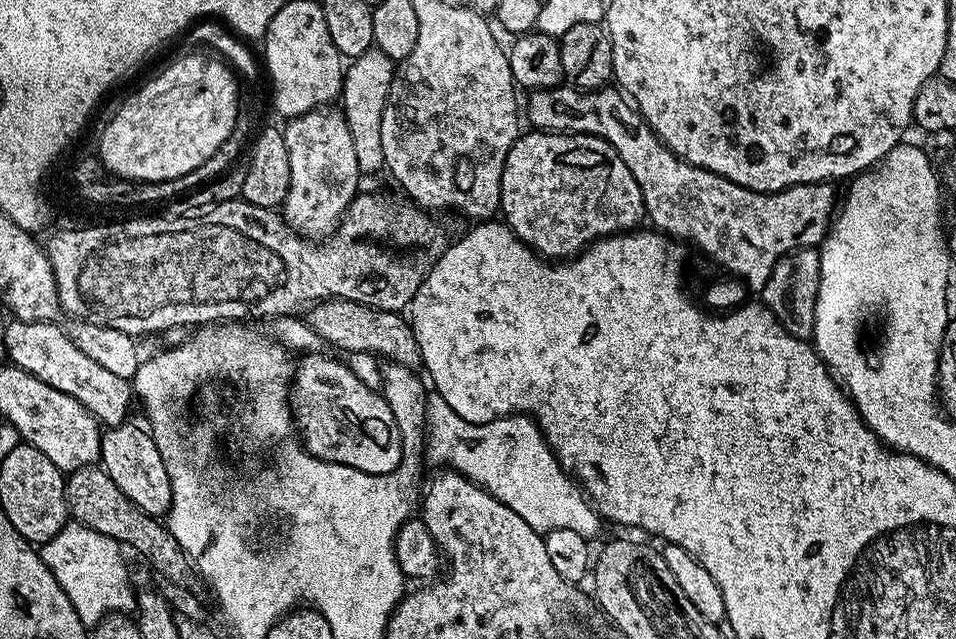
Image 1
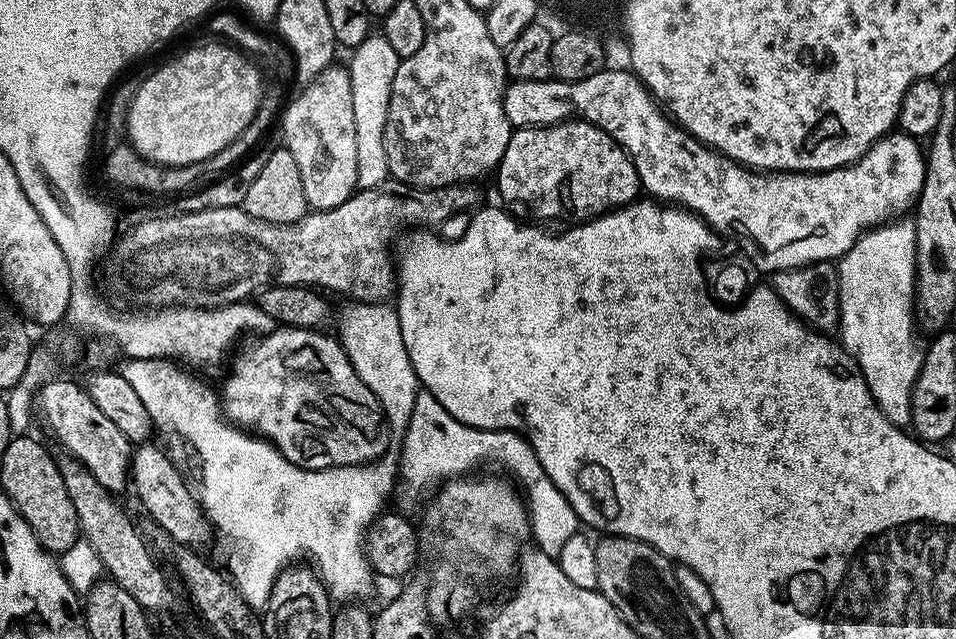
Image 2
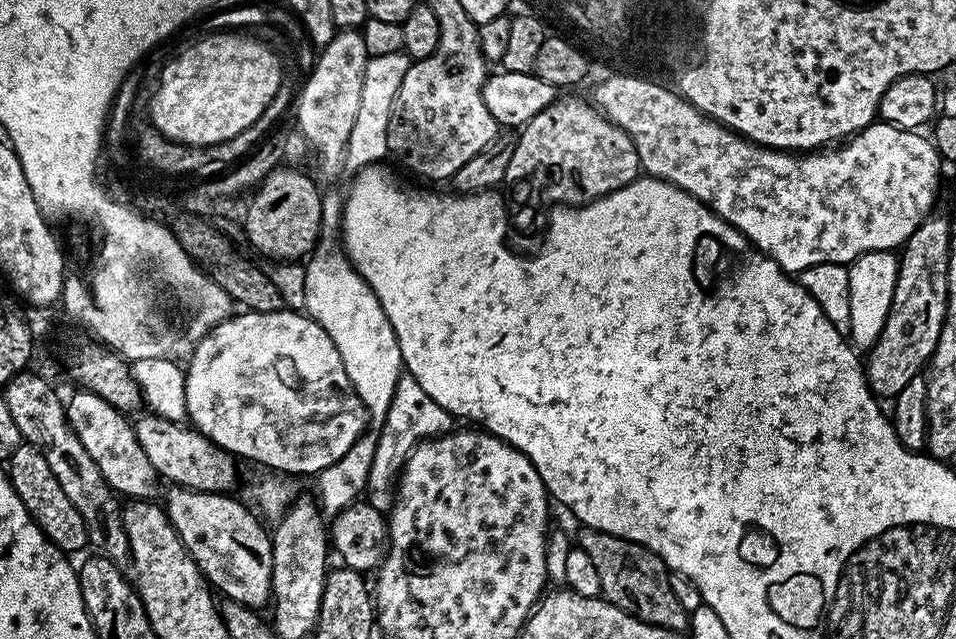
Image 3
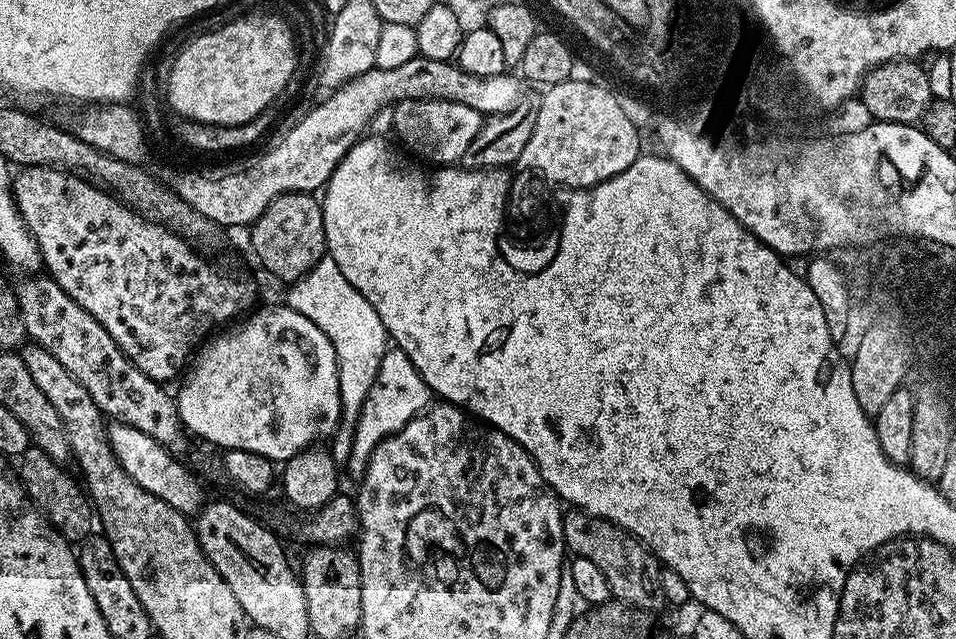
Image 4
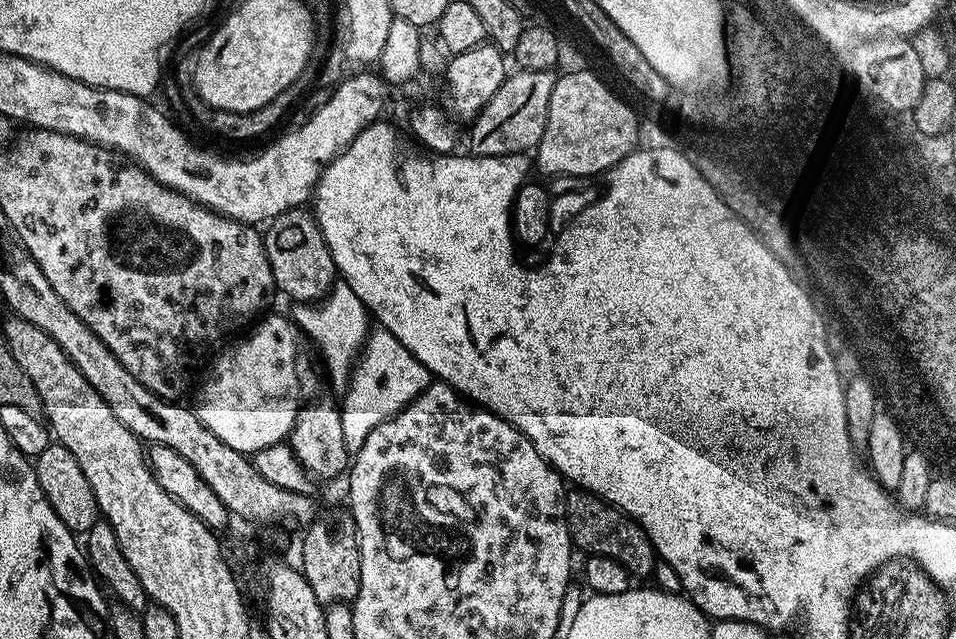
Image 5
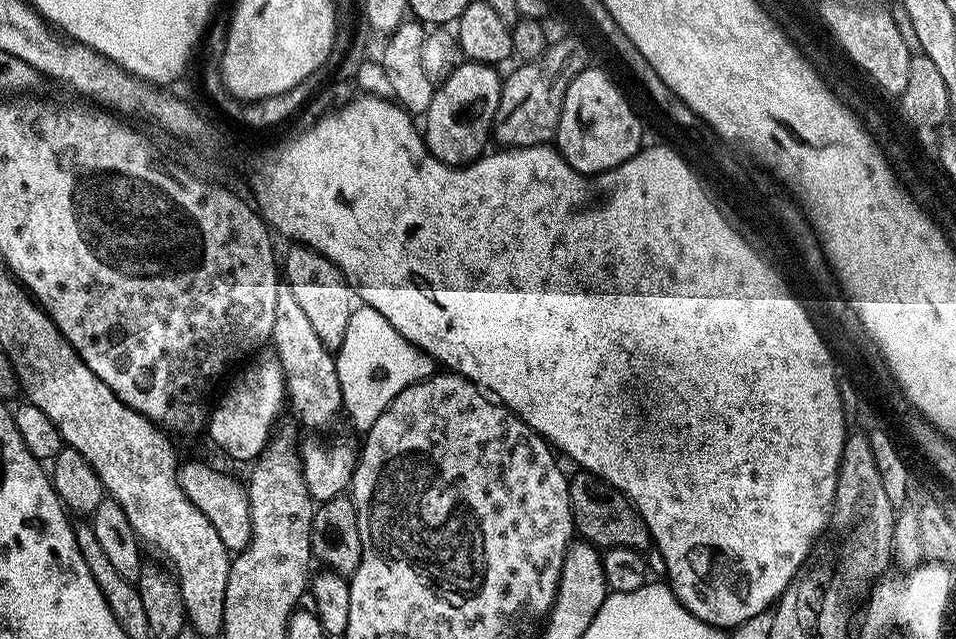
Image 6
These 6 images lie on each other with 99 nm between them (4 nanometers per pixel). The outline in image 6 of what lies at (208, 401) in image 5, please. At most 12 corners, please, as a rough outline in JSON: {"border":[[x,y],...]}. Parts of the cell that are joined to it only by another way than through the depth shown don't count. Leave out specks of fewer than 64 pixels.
{"border":[[275,355],[253,359],[215,401],[207,435],[255,461],[286,408]]}

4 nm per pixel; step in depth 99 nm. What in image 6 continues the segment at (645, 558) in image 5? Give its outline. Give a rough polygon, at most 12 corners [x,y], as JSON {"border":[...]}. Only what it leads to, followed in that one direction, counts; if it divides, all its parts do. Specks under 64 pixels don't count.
{"border":[[568,481],[572,527],[597,548],[647,549],[646,522],[614,486]]}

